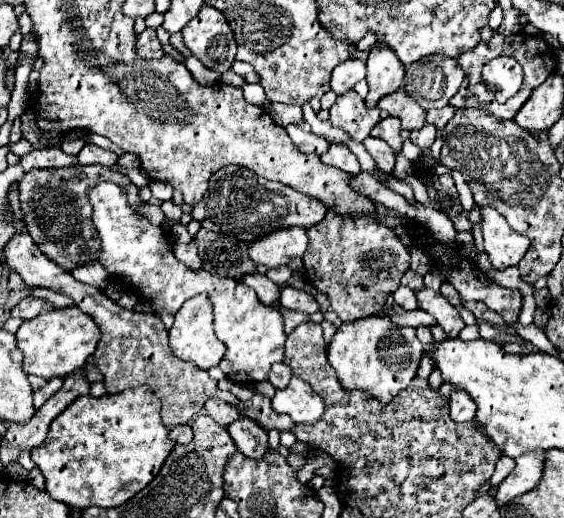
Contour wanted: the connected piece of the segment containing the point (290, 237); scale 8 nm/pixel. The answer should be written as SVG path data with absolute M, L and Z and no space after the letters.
M284 228L250 242L250 258L254 264L264 264L274 268L288 264L292 258L302 258L308 246L308 236L304 228Z

